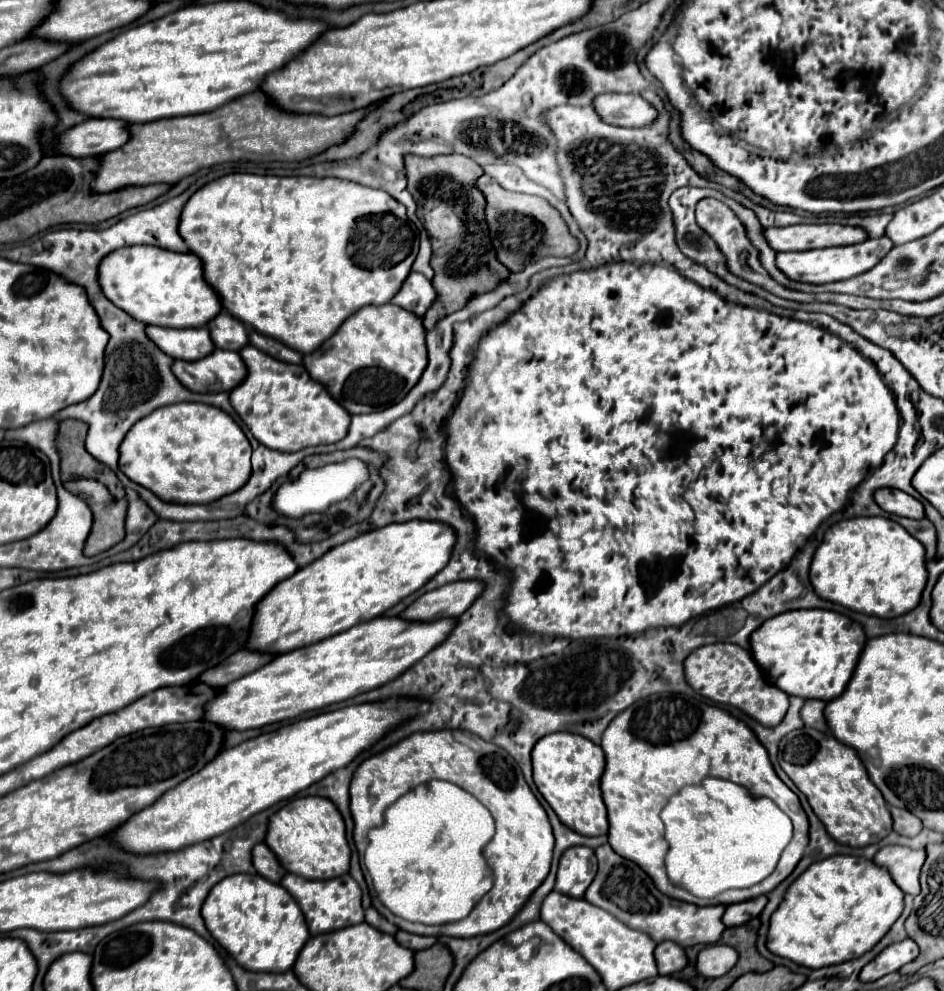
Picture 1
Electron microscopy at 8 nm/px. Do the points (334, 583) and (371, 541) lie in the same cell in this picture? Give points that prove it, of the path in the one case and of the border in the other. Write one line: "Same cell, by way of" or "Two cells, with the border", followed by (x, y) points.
Same cell, by way of (353, 566)

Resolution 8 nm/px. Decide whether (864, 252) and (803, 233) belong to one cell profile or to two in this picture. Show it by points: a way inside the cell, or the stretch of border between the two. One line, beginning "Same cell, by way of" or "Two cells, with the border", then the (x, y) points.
Two cells, with the border (777, 253), (815, 250), (820, 248), (829, 248), (836, 246), (849, 246), (850, 244), (865, 242), (865, 239), (868, 239), (869, 237)

